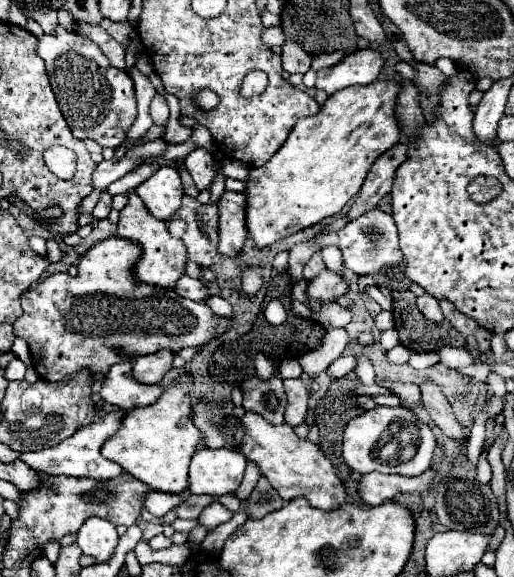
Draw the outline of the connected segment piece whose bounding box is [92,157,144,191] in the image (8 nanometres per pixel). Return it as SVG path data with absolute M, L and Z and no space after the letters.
M114 157L110 161L102 161L98 163L94 177L92 177L92 185L96 191L106 191L108 185L120 177L124 177L128 171L132 171L138 163L142 163L144 159L128 159L128 157Z

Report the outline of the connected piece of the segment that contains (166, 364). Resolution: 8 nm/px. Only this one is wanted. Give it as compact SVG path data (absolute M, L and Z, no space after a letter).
M162 349L158 353L146 355L146 357L138 357L134 361L132 367L132 377L144 385L154 385L160 383L162 377L170 371L172 367L172 351L170 349Z

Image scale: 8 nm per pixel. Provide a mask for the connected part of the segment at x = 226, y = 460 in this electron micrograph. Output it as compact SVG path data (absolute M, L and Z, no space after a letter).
M204 447L192 455L190 461L190 493L206 495L226 495L234 493L240 487L248 459L242 453L226 449Z

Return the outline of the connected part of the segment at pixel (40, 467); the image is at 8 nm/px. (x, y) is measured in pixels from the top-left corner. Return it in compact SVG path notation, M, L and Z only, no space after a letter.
M110 411L102 417L102 421L98 423L90 423L86 427L80 427L72 437L64 439L62 443L58 443L56 447L50 449L42 449L42 451L34 451L34 453L22 453L20 459L24 463L28 463L34 471L44 471L50 475L72 475L72 477L92 477L98 481L108 481L114 479L118 475L122 475L122 467L118 463L106 463L106 459L100 453L102 443L116 435L118 429L122 427L122 419L126 417L126 411Z

